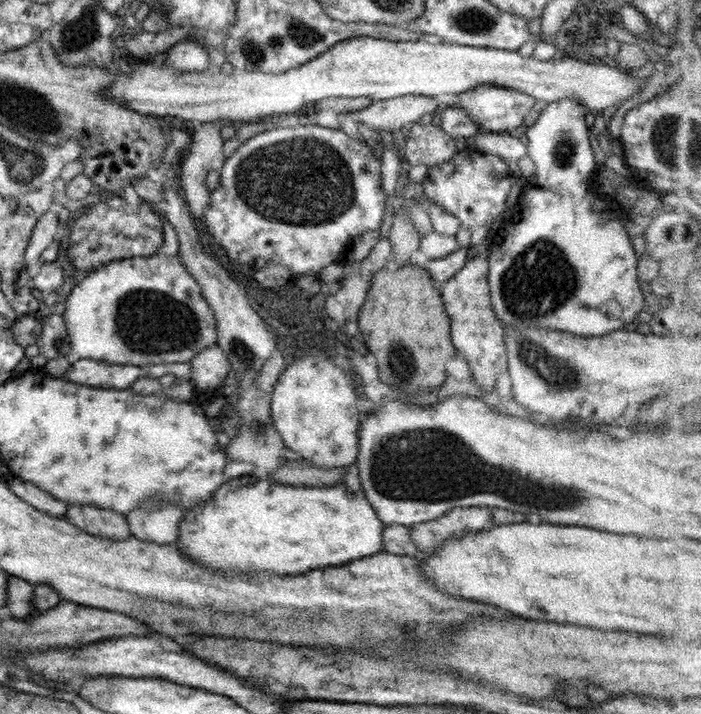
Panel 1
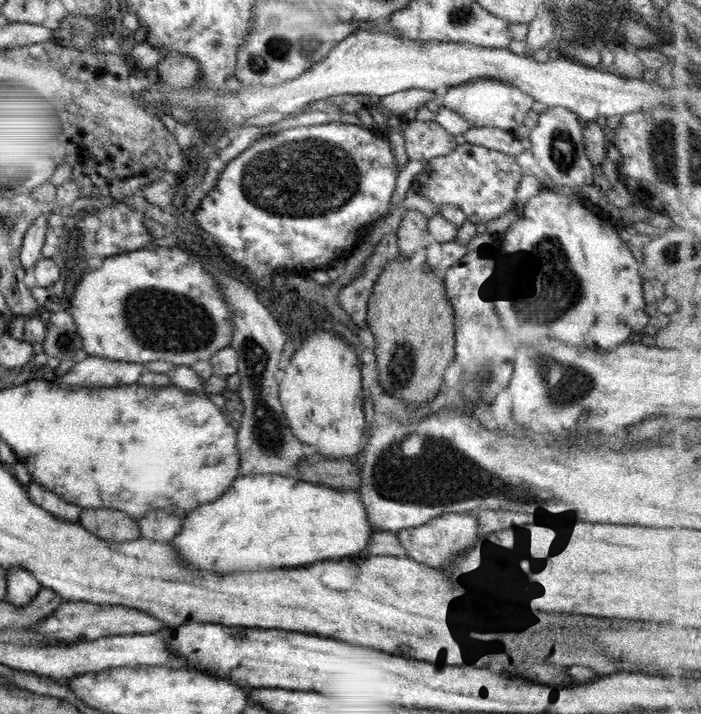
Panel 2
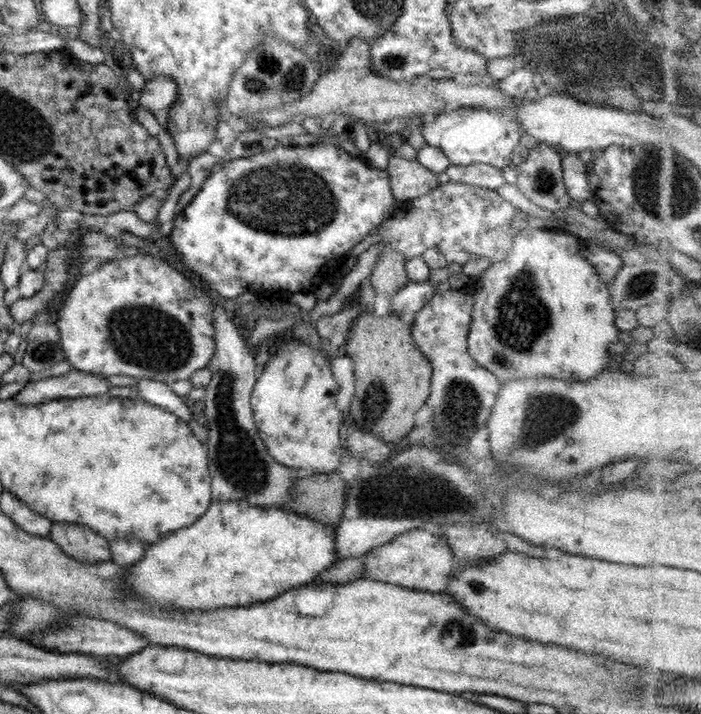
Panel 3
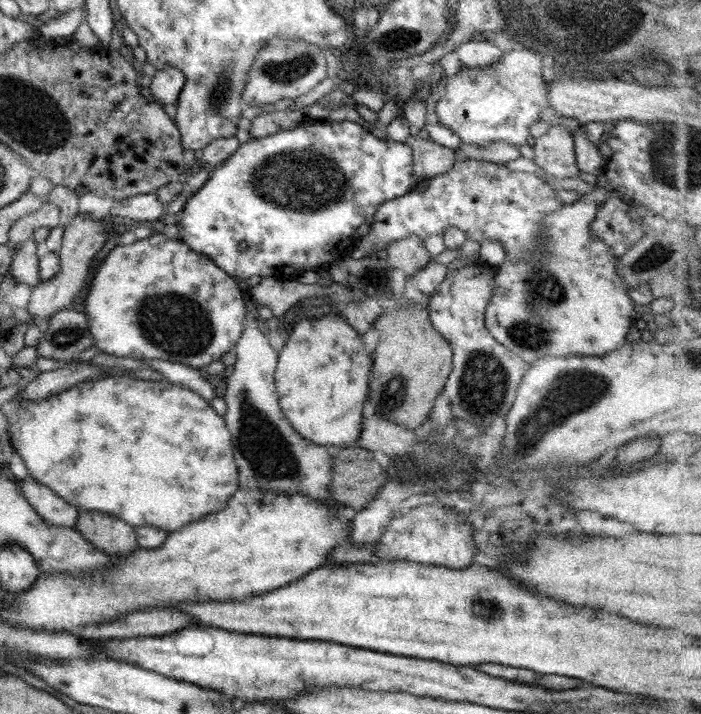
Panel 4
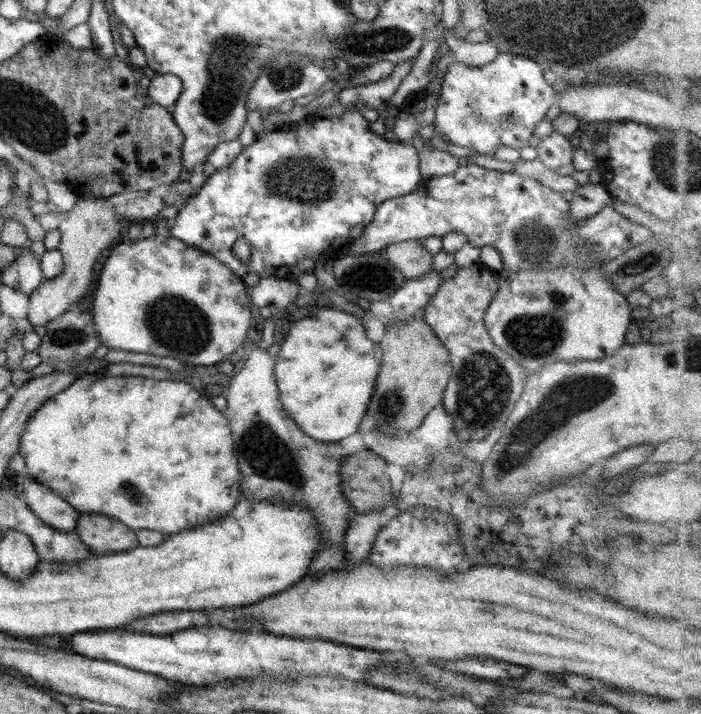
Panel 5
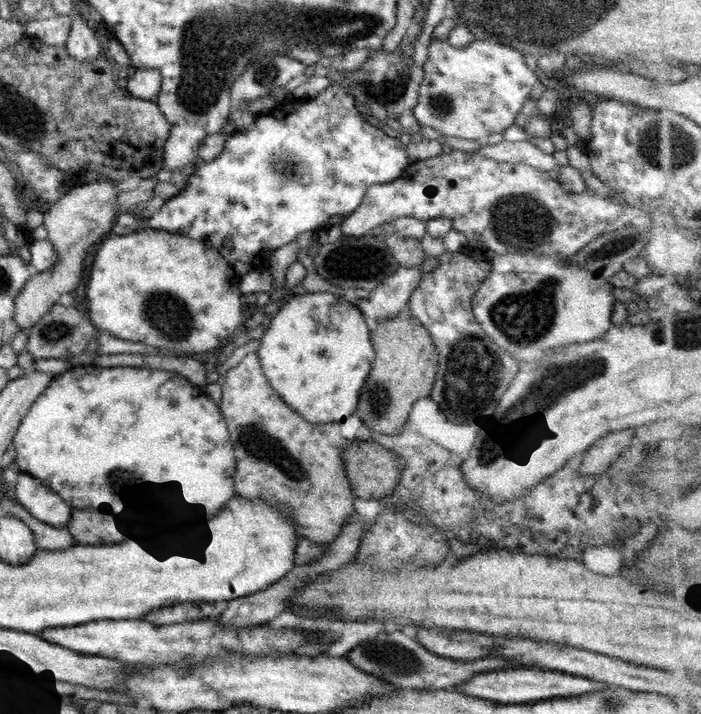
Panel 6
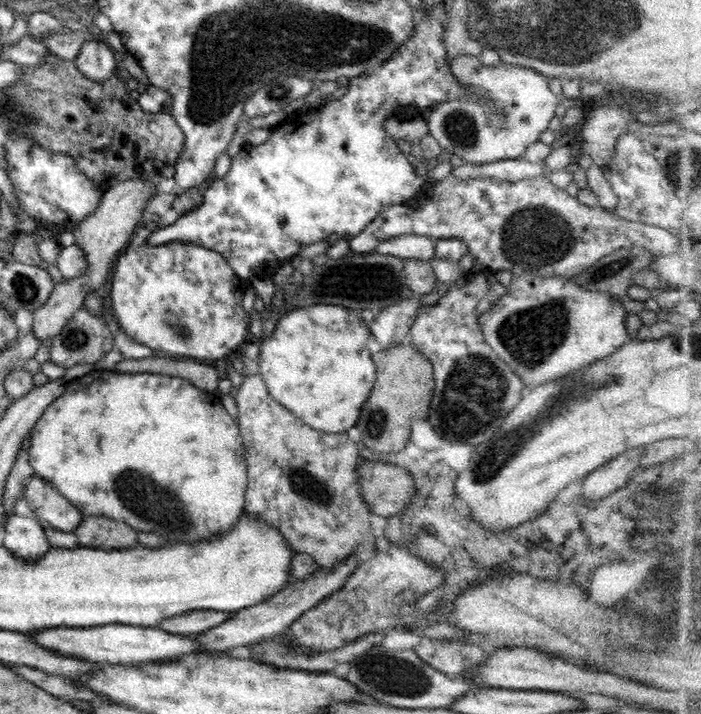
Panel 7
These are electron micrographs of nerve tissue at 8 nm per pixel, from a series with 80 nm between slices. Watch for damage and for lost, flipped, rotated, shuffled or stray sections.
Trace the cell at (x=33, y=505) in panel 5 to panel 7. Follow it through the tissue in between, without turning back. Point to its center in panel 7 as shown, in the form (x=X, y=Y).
(x=51, y=509)

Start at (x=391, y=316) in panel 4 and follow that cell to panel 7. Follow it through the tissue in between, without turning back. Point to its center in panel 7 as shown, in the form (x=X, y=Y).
(x=401, y=394)

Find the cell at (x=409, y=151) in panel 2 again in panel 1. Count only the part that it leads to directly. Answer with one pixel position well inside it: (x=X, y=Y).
(x=428, y=145)

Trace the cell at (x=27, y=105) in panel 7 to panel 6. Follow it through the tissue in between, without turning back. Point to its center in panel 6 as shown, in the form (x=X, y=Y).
(x=35, y=98)

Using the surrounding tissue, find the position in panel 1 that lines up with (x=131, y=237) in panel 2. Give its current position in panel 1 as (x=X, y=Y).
(x=132, y=240)

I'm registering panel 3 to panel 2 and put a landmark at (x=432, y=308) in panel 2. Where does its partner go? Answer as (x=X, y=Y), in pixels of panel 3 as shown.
(x=408, y=341)

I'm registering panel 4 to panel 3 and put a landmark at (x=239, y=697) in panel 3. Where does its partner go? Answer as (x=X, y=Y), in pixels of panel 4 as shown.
(x=270, y=678)

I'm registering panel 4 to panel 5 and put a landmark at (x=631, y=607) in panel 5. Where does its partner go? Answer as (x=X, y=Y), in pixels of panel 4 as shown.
(x=631, y=607)

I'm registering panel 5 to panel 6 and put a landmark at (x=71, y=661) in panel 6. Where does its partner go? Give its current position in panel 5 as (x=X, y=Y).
(x=73, y=668)

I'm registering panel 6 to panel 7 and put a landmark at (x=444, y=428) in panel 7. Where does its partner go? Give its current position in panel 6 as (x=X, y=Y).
(x=445, y=413)

